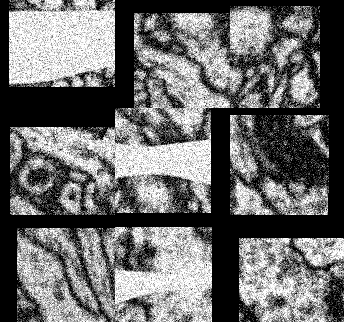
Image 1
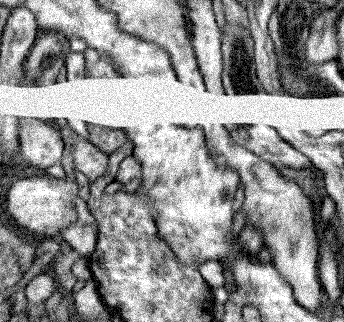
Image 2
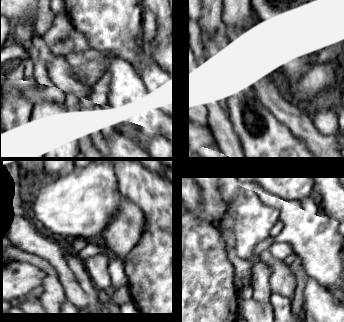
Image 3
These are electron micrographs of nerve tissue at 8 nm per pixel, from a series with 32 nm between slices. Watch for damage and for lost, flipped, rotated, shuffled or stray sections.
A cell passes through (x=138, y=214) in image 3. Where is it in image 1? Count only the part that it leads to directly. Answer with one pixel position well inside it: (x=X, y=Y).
(x=302, y=20)

